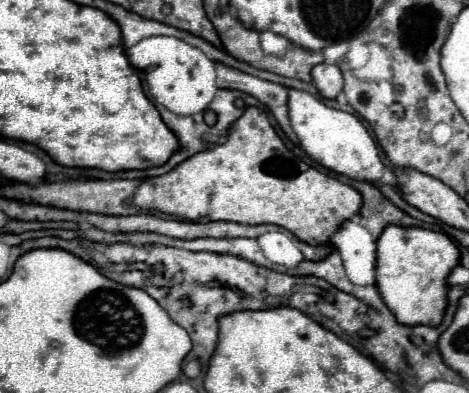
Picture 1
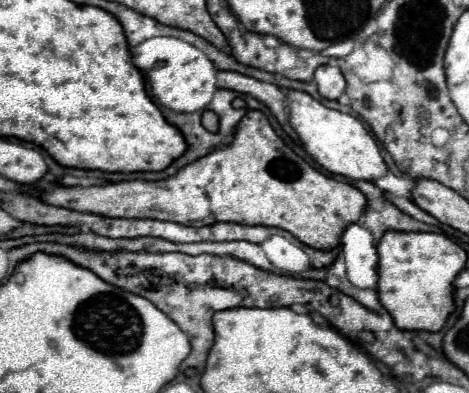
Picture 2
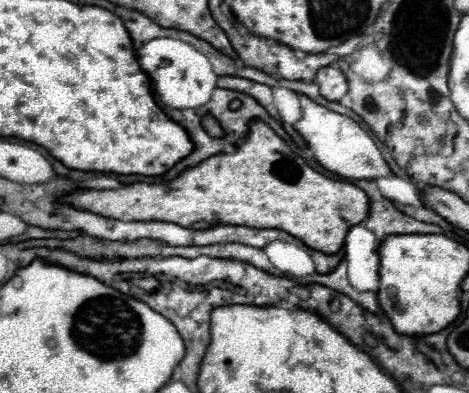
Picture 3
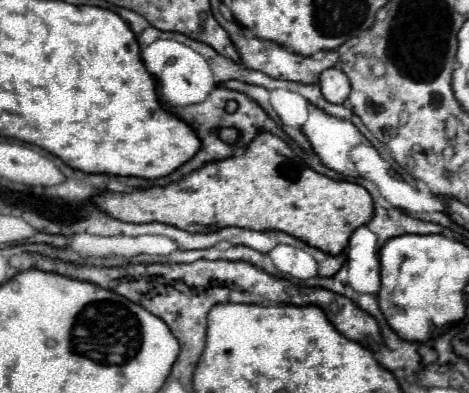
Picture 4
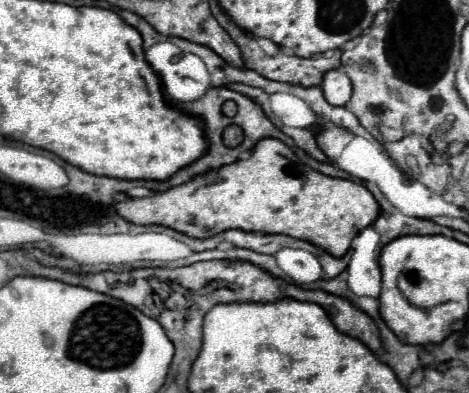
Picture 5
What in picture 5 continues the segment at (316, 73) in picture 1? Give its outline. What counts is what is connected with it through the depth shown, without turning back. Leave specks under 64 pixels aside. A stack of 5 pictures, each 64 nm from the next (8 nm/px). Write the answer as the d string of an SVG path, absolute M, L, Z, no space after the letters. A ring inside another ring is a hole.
M330 70L324 74L322 80L324 98L334 106L344 106L352 96L352 82L342 70Z

